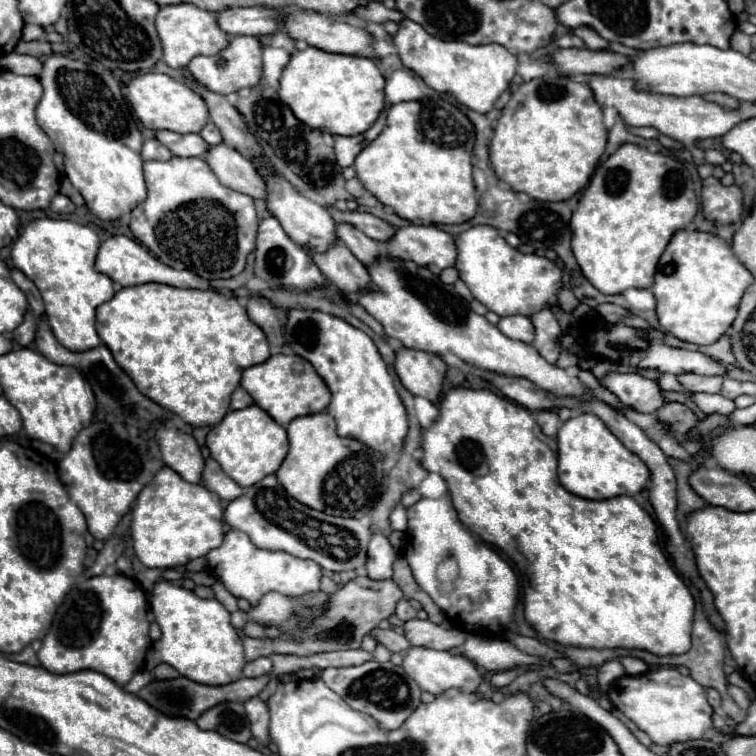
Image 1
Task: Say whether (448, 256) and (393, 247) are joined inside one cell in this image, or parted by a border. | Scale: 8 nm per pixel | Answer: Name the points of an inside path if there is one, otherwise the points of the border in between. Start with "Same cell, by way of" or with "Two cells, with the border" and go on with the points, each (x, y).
Same cell, by way of (437, 249), (418, 250), (401, 245)

